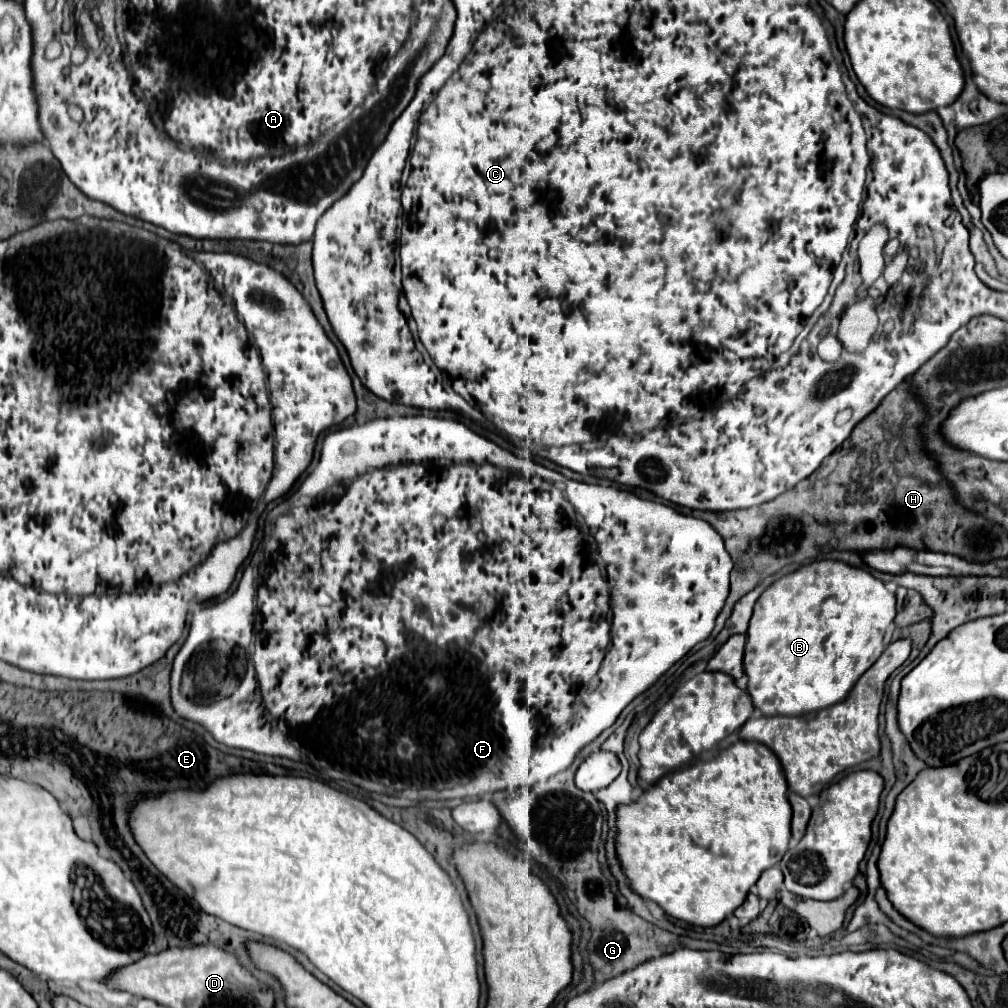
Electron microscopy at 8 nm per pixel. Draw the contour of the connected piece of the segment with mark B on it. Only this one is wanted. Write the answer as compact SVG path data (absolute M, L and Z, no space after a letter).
M822 560L782 576L762 592L746 632L744 670L748 674L748 694L754 708L766 716L798 716L842 702L858 678L884 652L884 632L894 616L894 594L868 570L838 560Z

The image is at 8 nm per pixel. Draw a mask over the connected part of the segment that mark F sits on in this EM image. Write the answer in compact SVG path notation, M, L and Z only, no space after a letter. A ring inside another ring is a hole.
M432 416L378 418L362 426L352 426L352 428L330 432L324 438L322 456L320 456L318 466L302 482L296 496L298 498L314 496L314 498L306 506L290 508L278 520L277 517L267 520L264 532L272 534L276 521L274 534L260 546L260 552L256 554L254 562L244 570L238 590L228 600L210 604L194 614L194 620L190 622L188 642L180 648L174 660L174 666L172 666L172 678L170 678L172 706L180 716L202 724L218 742L226 746L244 748L244 750L252 750L252 752L268 754L268 756L286 756L292 760L300 760L300 752L302 752L302 758L314 764L318 762L318 770L326 772L332 780L348 780L366 790L374 790L374 778L382 782L384 786L394 788L394 792L386 792L386 794L396 794L396 796L400 796L402 790L420 790L420 788L446 790L446 788L454 788L466 782L480 780L478 786L472 784L474 790L470 790L474 792L470 796L478 796L482 792L532 786L540 778L548 778L548 776L554 776L566 770L574 762L582 746L592 742L592 738L596 738L602 730L610 728L616 722L618 714L638 694L642 694L648 686L652 686L676 660L680 660L686 652L690 652L698 642L710 636L710 632L714 630L716 616L720 614L726 602L726 596L728 596L732 560L724 548L722 538L716 536L716 530L708 522L698 520L694 516L684 516L668 504L664 506L658 502L640 500L638 496L626 490L568 480L554 470L548 470L544 466L538 466L538 464L532 464L532 462L526 462L514 456L512 452L500 448L498 444L474 434L470 428L466 428L464 424L456 420L444 420L444 418L432 418ZM330 552L334 554L334 562L320 562L320 556L326 556L326 554L330 556ZM468 620L480 620L480 628L476 628L476 640L472 640L472 648L476 648L476 656L472 656L472 652L468 652L468 648L460 644L460 668L456 668L456 648L452 648L452 644L456 644L456 632L464 632L460 624L468 624ZM220 638L224 640L234 638L238 646L242 646L244 650L250 650L252 658L248 656L248 660L252 660L254 670L250 666L248 672L244 672L244 680L240 680L240 686L222 700L206 702L204 698L202 702L198 694L182 696L182 672L184 672L188 658L202 642L220 640ZM496 668L512 668L512 674L516 674L516 678L522 682L524 696L534 698L534 706L540 712L548 712L546 716L548 718L554 716L554 720L566 720L568 728L556 734L550 746L532 748L524 754L508 756L506 736L504 732L500 732L500 724L498 724L500 714L496 714L498 712L496 708L500 708L500 696L498 696L500 684L504 684L496 680ZM354 692L360 692L360 698L358 696L356 700L346 698L346 694L354 694ZM264 712L268 718L280 720L284 722L284 726L292 726L292 736L296 736L296 744L300 750L292 746L288 738L282 738L274 732L272 724L264 718Z

